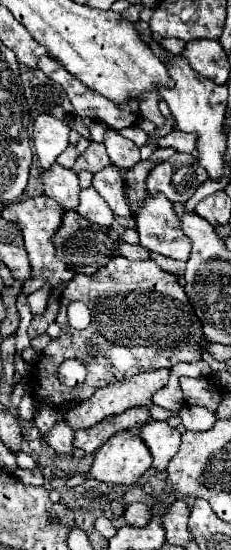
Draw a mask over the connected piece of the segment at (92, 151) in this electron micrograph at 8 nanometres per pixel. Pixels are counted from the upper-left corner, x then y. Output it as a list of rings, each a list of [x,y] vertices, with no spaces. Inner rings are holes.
[[[91,141],[91,145],[87,147],[87,151],[77,157],[77,161],[75,161],[75,165],[73,165],[73,171],[79,173],[79,171],[85,169],[85,171],[89,171],[89,173],[97,173],[97,171],[105,169],[105,165],[111,165],[105,145]]]

